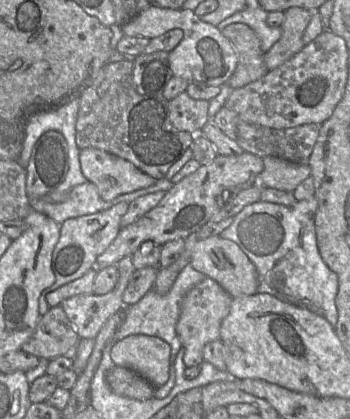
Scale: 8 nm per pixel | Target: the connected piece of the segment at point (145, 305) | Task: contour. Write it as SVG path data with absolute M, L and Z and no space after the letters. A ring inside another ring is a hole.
M191 263L186 265L177 276L172 288L167 294L160 295L154 291L148 292L137 303L129 306L125 312L125 316L114 334L114 341L122 340L130 335L143 334L147 336L159 337L166 341L171 347L170 356L170 372L168 381L159 388L156 388L154 397L158 399L165 398L175 384L175 368L174 363L178 351L182 344L176 331L176 325L181 312L181 303L186 293L196 284L203 281L207 276L195 270Z

